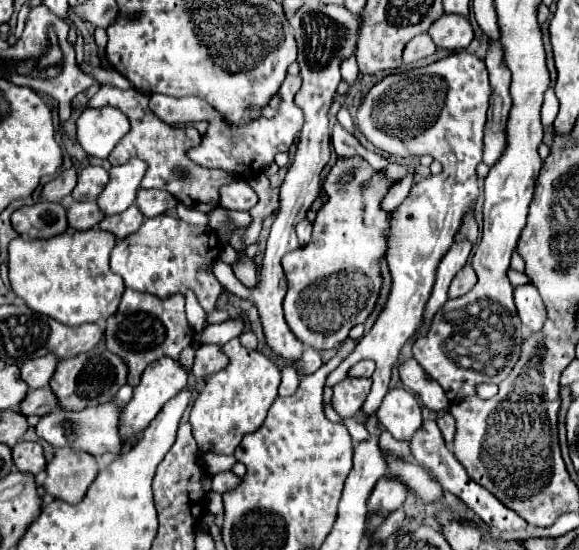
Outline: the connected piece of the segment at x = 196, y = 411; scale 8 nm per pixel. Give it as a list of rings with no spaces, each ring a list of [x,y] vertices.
[[[239,339],[225,343],[221,351],[229,357],[229,363],[217,375],[211,375],[205,381],[203,391],[199,391],[199,397],[191,407],[189,423],[193,427],[193,437],[201,453],[233,455],[243,435],[253,433],[261,427],[269,407],[277,399],[281,373],[277,365],[263,353],[241,347]]]

